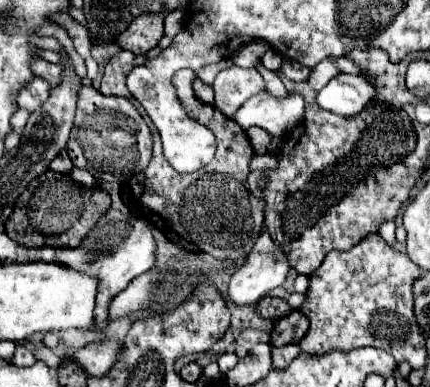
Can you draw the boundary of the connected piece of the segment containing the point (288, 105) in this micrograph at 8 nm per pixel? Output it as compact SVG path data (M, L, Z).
M268 91L253 96L231 118L243 128L259 126L272 136L281 136L291 126L297 126L304 118L305 101L297 93L289 93L287 100L279 102Z

